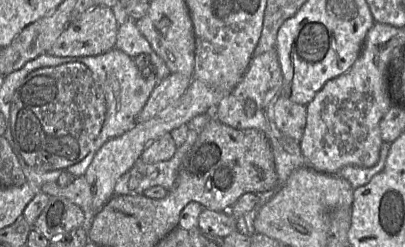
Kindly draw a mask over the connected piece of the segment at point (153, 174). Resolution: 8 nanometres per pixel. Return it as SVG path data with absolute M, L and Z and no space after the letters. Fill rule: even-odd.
M189 128L185 142L176 149L172 158L153 164L146 164L137 159L134 165L116 182L115 195L138 195L153 186L162 186L171 190L176 182L179 168L196 142L199 134Z

